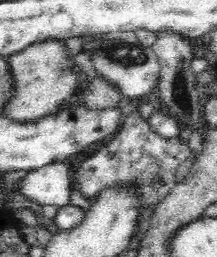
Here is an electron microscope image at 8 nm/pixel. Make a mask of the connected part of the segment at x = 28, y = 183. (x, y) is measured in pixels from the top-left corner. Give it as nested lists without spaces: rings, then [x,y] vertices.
[[[66,162],[27,171],[17,186],[20,195],[32,203],[58,208],[70,205],[70,168]]]

